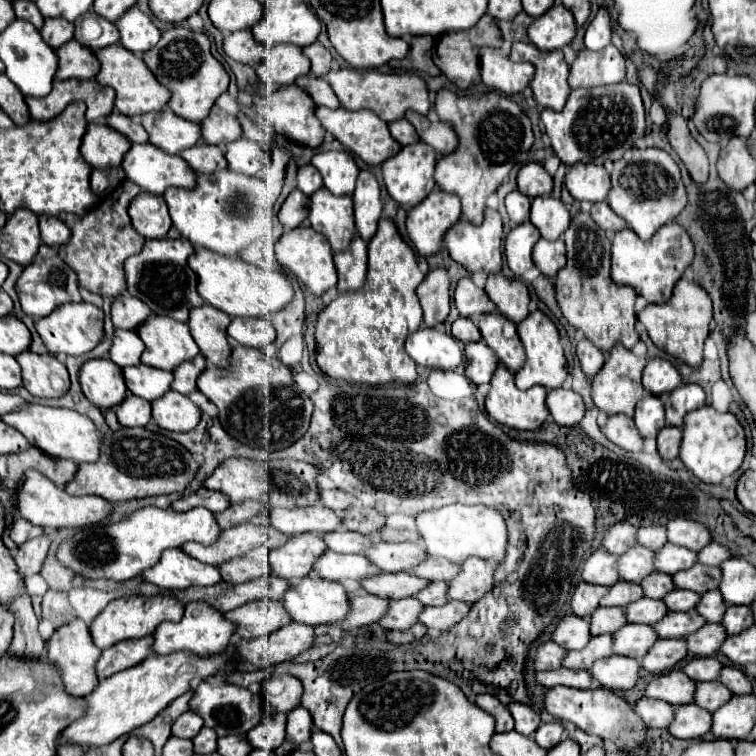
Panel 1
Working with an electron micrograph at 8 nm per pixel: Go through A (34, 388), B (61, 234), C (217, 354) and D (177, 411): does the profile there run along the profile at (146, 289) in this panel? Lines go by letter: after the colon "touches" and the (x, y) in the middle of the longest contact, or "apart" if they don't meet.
A: apart
B: apart
C: touches (192, 309)
D: apart

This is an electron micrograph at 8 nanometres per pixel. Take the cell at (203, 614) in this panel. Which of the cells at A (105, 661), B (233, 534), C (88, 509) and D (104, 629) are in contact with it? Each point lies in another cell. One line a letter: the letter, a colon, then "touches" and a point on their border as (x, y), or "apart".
A: touches (153, 643)
B: apart
C: apart
D: touches (171, 621)

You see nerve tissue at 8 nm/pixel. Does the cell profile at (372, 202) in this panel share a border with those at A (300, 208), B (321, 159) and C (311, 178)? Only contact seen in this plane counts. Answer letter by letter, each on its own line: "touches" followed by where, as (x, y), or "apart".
A: apart
B: touches (355, 182)
C: apart

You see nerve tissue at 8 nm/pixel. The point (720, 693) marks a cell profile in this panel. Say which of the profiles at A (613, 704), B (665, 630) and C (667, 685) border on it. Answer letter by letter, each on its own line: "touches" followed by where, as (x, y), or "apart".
A: apart
B: apart
C: touches (695, 692)

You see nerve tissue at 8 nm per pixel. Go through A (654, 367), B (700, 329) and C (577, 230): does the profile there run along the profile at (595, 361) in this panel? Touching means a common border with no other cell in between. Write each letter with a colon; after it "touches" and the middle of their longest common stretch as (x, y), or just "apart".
A: apart
B: apart
C: touches (593, 343)

